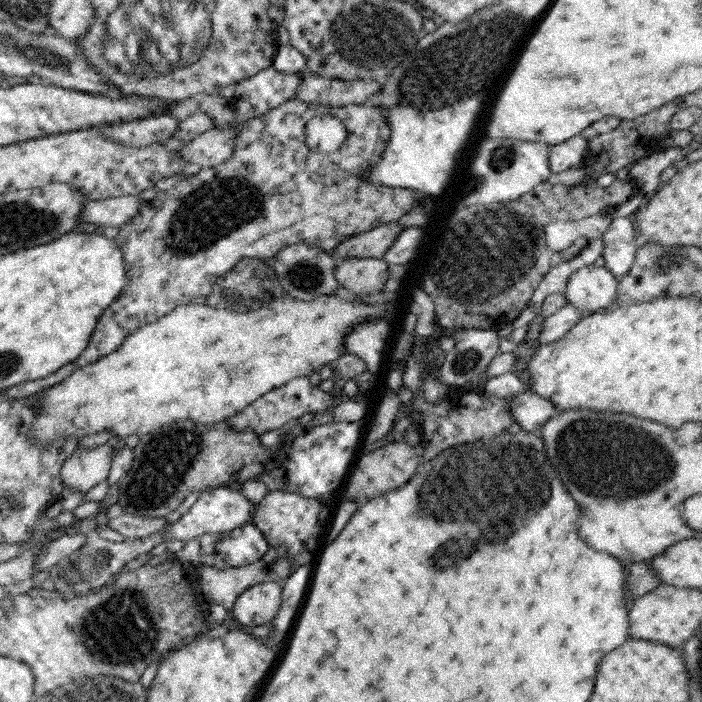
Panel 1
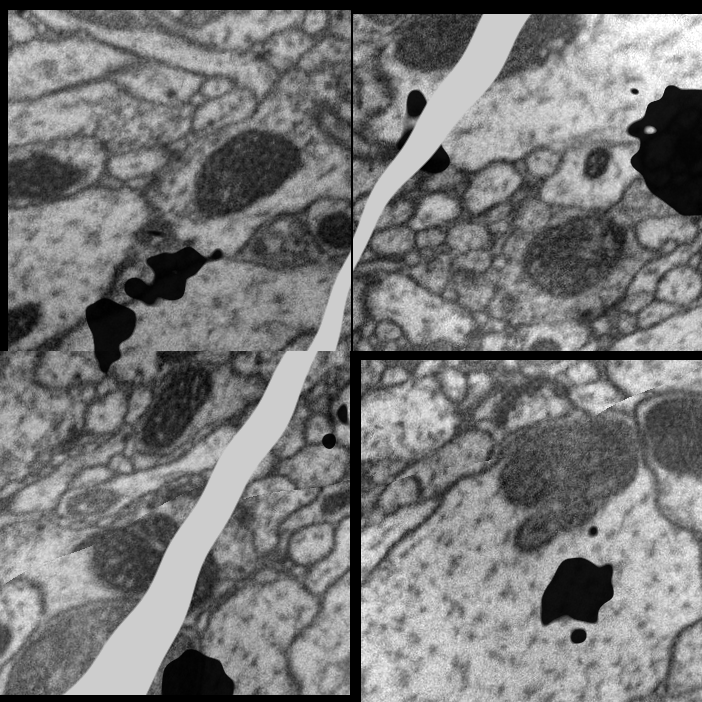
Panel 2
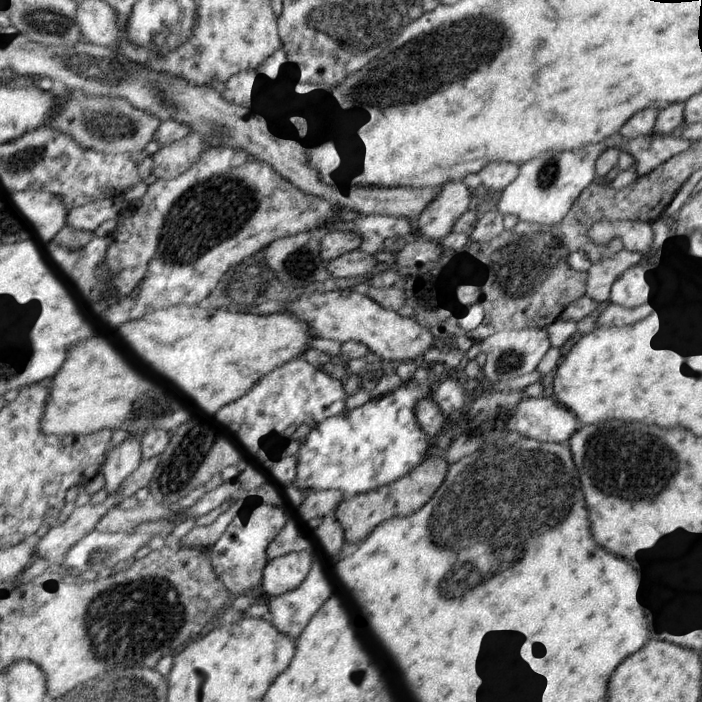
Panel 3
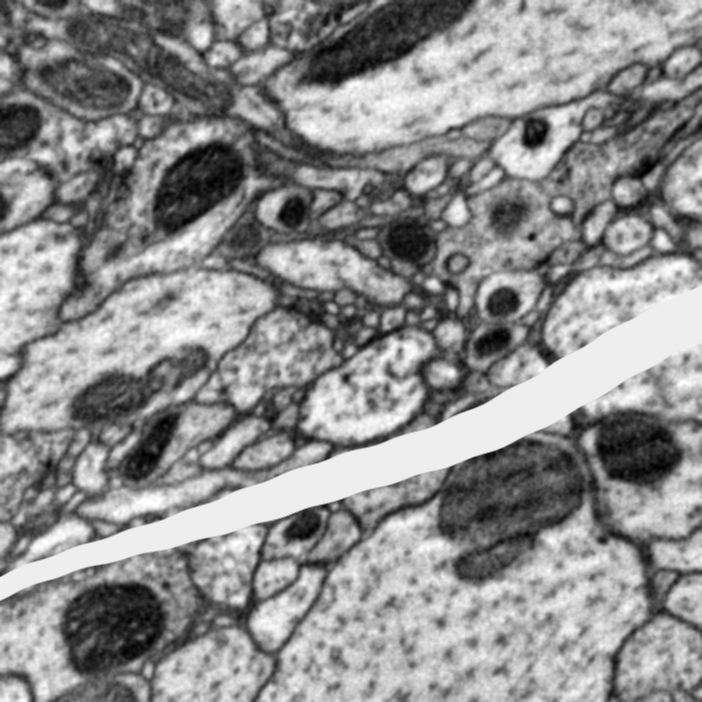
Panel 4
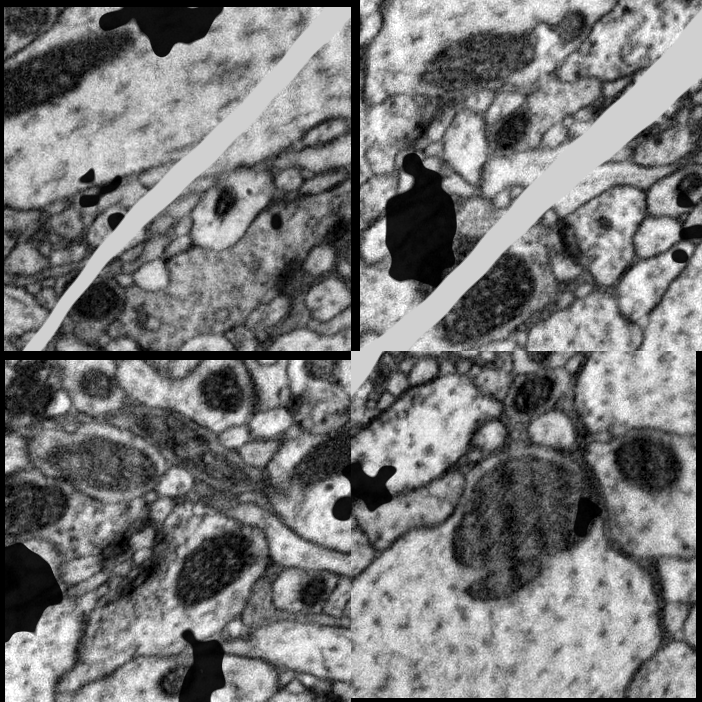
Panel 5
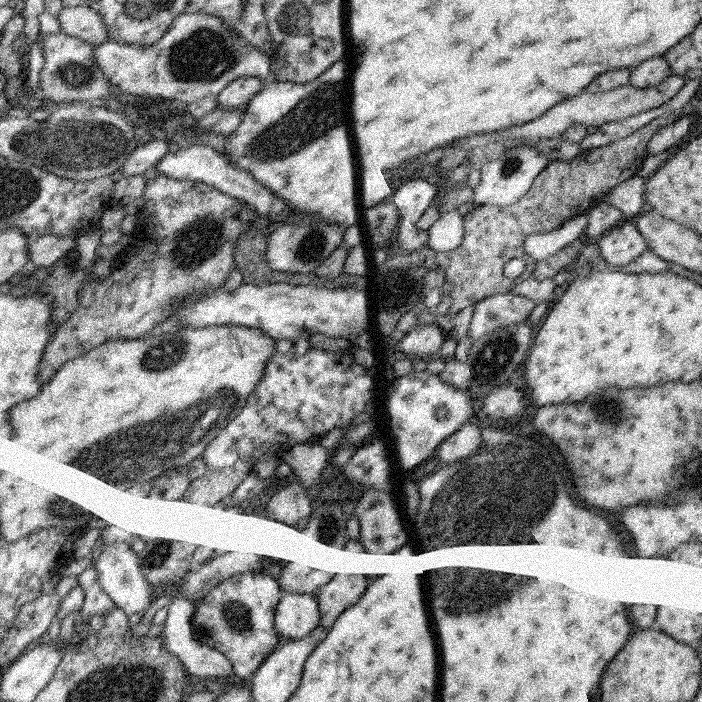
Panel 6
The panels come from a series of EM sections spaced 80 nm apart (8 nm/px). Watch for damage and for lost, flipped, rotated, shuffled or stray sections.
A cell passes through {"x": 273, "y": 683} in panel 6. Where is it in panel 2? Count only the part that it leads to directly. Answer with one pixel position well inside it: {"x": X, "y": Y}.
{"x": 365, "y": 551}

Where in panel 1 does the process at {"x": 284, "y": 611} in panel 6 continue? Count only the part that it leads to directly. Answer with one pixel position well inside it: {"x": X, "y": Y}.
{"x": 258, "y": 606}

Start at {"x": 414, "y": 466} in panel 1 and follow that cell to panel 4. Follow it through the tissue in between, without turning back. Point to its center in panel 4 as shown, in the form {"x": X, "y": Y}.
{"x": 371, "y": 504}

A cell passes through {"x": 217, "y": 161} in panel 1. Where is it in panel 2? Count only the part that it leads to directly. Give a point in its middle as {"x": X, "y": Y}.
{"x": 240, "y": 105}

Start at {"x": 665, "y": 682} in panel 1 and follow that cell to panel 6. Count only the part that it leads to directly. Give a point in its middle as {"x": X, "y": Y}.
{"x": 654, "y": 671}

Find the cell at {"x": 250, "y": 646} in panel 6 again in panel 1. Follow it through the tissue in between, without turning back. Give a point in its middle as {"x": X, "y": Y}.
{"x": 225, "y": 551}

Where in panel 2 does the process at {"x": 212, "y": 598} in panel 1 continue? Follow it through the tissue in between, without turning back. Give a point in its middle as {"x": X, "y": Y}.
{"x": 337, "y": 499}

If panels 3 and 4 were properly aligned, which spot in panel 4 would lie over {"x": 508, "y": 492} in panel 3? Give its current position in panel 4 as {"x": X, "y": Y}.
{"x": 521, "y": 479}

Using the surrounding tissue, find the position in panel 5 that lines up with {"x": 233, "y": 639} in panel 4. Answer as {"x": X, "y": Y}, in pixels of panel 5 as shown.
{"x": 611, "y": 302}

